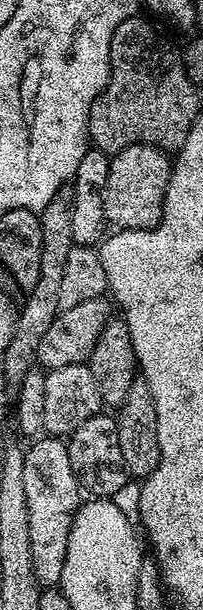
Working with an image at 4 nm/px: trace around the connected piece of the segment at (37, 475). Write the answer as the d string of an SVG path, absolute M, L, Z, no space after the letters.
M41 437L30 443L33 444L24 448L23 486L31 521L31 565L42 588L53 589L61 582L63 561L67 557L67 539L73 515L79 506L79 484L71 469L69 444L64 438Z

